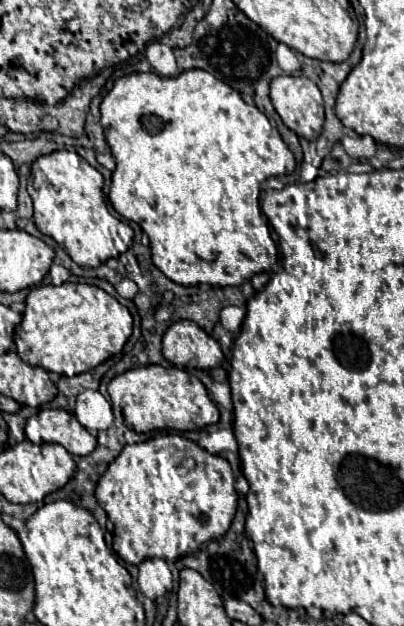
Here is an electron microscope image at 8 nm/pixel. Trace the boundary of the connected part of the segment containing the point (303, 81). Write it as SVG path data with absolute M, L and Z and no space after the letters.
M280 75L270 83L270 99L282 121L300 137L318 139L324 125L320 89L308 77Z

